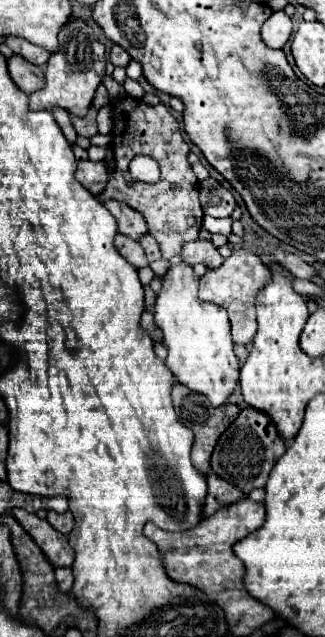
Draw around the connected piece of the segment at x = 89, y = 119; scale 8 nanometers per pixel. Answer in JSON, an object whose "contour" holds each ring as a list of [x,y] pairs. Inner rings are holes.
{"contour":[[[90,107],[90,111],[88,111],[86,117],[70,117],[72,119],[72,125],[74,125],[74,129],[76,129],[78,135],[82,135],[82,137],[94,137],[94,135],[98,135],[96,113],[98,111],[94,107]]]}

